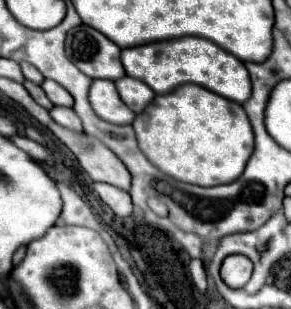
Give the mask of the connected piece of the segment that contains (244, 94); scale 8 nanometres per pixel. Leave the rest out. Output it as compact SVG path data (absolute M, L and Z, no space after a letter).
M175 38L127 48L123 50L121 60L127 76L139 78L155 94L167 94L181 84L199 84L237 104L243 104L251 96L251 82L245 64L205 38Z

